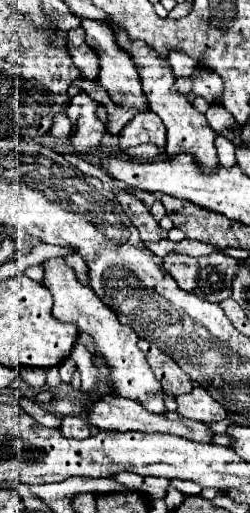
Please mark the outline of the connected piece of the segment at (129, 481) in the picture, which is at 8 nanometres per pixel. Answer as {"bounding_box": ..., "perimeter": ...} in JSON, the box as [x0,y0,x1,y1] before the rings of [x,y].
{"bounding_box":[113,472,143,489],"perimeter":[[[121,472],[115,475],[113,479],[130,489],[138,489],[143,483],[143,477],[130,472]]]}

